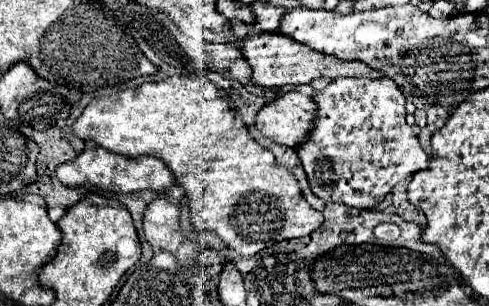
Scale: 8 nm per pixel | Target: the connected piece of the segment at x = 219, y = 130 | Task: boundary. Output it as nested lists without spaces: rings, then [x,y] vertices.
[[[171,76],[163,82],[147,82],[139,88],[123,90],[123,94],[91,100],[73,124],[73,132],[115,154],[129,158],[147,154],[163,160],[191,200],[191,222],[195,230],[215,232],[225,246],[247,258],[275,242],[309,236],[323,224],[323,214],[309,206],[297,178],[285,166],[277,164],[273,152],[251,138],[241,114],[229,102],[207,76]]]

